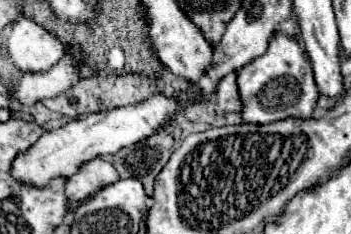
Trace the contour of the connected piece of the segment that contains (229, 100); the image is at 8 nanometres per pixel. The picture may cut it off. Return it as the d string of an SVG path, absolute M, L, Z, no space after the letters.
M235 73L227 75L221 79L219 89L217 89L217 99L215 99L215 113L217 115L227 115L235 113L241 109L241 101L237 95L237 83L235 83Z

